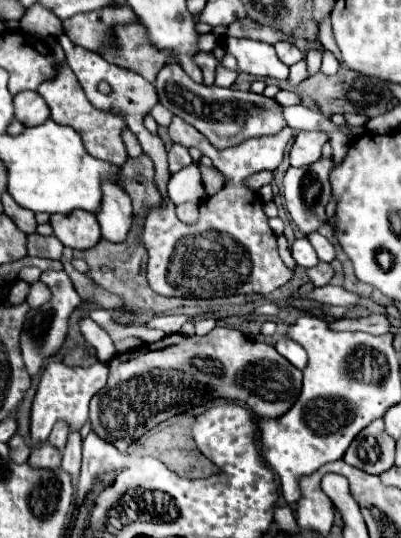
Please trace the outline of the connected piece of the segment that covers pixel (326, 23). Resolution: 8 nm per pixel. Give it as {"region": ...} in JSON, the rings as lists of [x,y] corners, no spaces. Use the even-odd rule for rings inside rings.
{"region":[[[327,16],[323,20],[319,28],[319,37],[324,49],[332,51],[335,54],[338,61],[340,63],[343,63],[341,52],[339,51],[339,48],[337,47],[337,44],[334,40],[330,16]]]}

